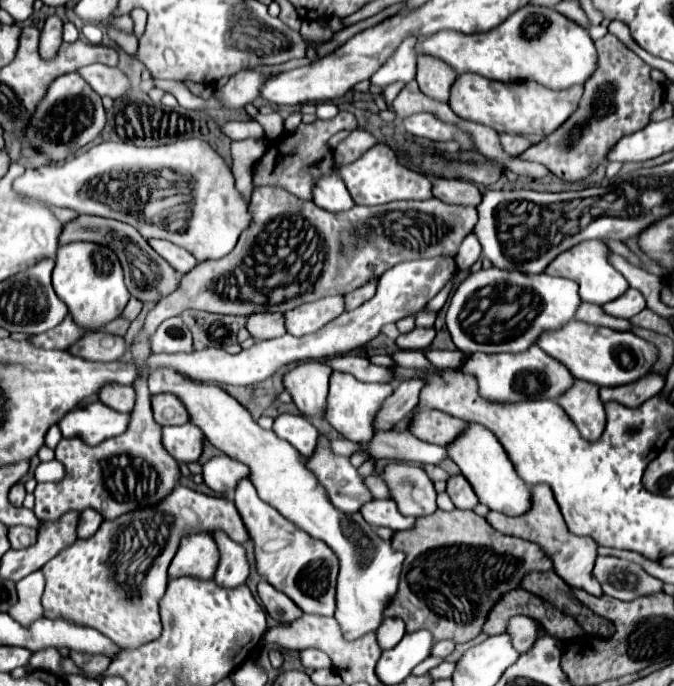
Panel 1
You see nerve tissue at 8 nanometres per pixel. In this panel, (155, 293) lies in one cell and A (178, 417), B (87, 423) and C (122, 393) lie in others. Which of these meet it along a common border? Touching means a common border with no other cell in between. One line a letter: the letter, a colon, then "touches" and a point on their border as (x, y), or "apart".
A: apart
B: apart
C: apart

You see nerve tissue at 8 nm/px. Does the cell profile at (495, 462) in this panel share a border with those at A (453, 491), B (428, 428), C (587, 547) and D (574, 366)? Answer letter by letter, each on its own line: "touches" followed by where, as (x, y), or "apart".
A: touches (471, 486)
B: touches (458, 436)
C: touches (519, 514)
D: apart

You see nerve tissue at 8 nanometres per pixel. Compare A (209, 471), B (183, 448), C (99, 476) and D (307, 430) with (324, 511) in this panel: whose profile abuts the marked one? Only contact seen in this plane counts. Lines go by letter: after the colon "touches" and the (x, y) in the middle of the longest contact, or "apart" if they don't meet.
A: touches (240, 462)
B: touches (198, 428)
C: touches (147, 386)
D: touches (286, 440)

